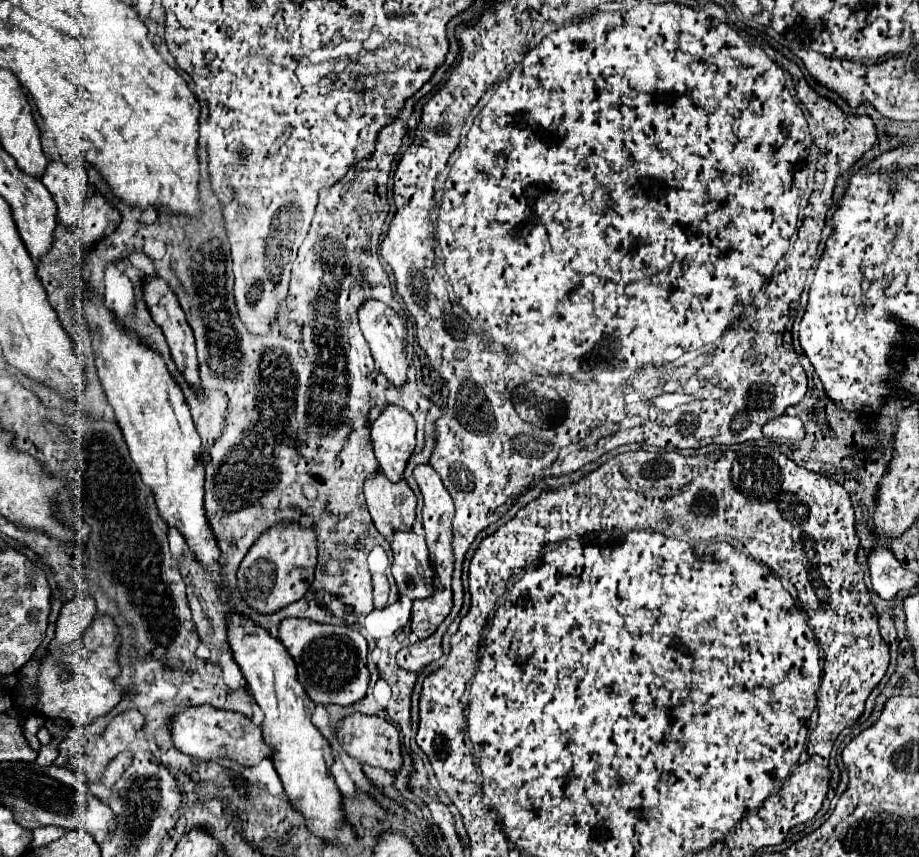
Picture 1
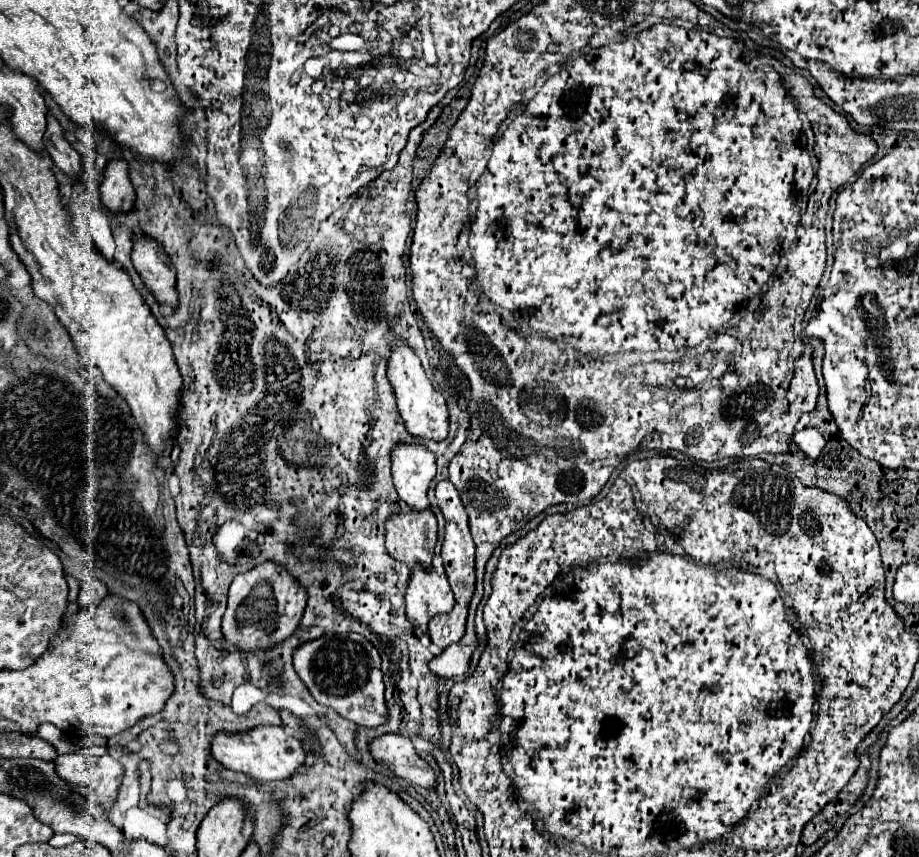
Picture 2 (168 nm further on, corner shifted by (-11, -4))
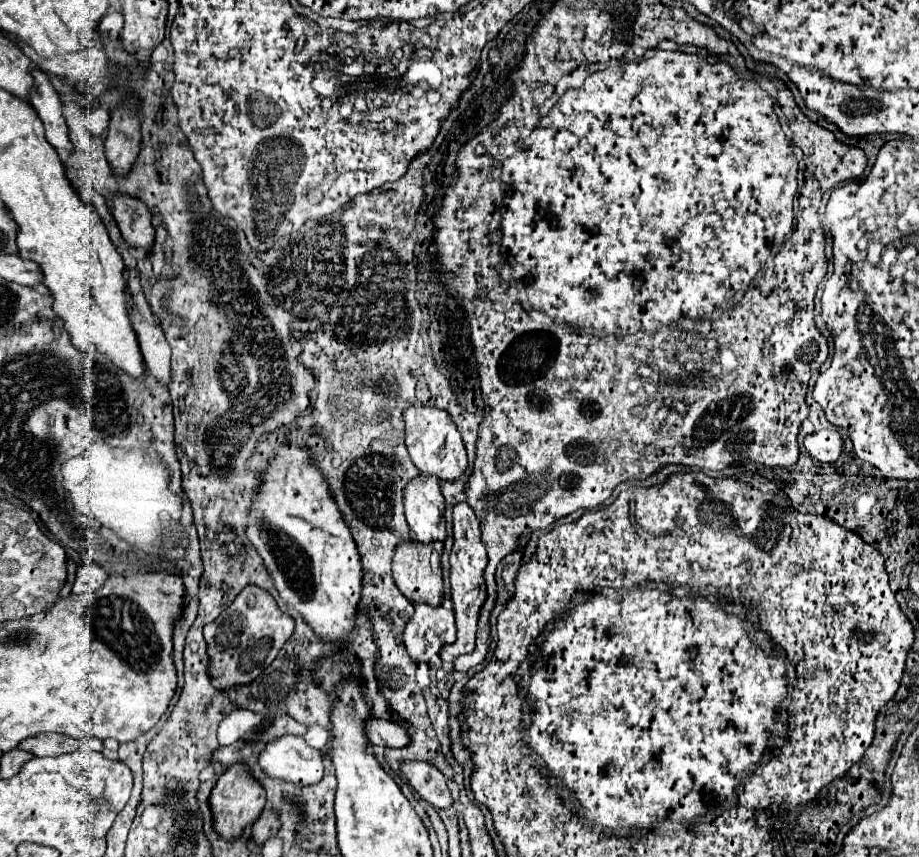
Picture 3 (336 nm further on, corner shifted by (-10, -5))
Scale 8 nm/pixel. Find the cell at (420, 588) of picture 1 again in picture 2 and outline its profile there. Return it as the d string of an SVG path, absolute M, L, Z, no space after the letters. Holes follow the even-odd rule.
M416 568L416 572L412 572L404 600L406 620L414 628L420 628L422 634L428 634L430 618L450 614L454 608L454 596L446 574L438 574L434 568L428 572Z

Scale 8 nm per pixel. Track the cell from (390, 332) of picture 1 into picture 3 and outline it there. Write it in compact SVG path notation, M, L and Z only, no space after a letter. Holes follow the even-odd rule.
M409 403L403 413L403 419L407 451L423 475L435 475L439 479L453 481L467 469L467 453L461 435L445 409L431 407L427 403Z

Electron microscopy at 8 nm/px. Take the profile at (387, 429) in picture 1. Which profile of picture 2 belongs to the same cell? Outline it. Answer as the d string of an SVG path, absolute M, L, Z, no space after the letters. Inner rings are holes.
M398 444L392 452L392 478L400 500L416 512L430 510L428 488L436 476L436 462L426 446Z

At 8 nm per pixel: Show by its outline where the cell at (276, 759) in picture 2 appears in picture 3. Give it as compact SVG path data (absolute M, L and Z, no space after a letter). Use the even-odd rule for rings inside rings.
M283 735L269 741L259 753L259 767L269 777L297 785L315 785L325 775L321 753L297 735Z

